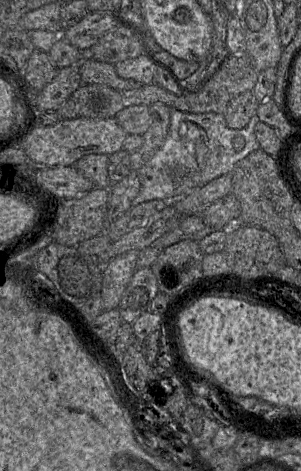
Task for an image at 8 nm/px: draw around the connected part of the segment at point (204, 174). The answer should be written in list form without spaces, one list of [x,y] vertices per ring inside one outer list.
[[[171,109],[169,130],[163,145],[137,171],[141,189],[132,206],[154,199],[172,201],[222,175],[230,174],[240,160],[260,148],[255,135],[258,122],[255,114],[246,127],[232,129],[227,125],[224,114]]]

